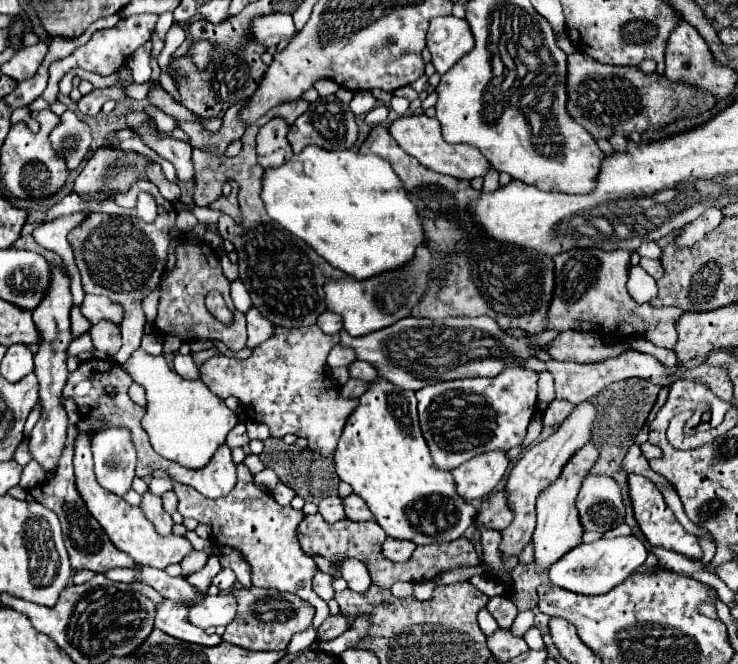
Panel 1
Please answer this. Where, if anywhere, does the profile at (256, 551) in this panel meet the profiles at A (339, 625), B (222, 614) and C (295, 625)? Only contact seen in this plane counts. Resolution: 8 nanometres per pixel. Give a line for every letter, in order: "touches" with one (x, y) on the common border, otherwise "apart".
A: touches (322, 623)
B: apart
C: touches (290, 593)

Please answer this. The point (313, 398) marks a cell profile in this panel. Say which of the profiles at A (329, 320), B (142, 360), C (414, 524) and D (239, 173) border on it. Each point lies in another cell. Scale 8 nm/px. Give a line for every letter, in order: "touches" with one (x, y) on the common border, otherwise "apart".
A: touches (324, 332)
B: touches (210, 390)
C: touches (344, 426)
D: touches (295, 327)

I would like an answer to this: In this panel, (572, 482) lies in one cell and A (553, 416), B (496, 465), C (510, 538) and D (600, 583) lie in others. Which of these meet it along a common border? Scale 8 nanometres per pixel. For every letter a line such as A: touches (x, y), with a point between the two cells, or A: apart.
A: apart
B: apart
C: touches (548, 486)
D: touches (562, 556)

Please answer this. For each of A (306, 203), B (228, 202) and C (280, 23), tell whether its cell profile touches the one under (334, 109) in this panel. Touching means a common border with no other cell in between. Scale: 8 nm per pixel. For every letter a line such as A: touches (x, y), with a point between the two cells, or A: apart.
A: touches (322, 148)
B: apart
C: apart

